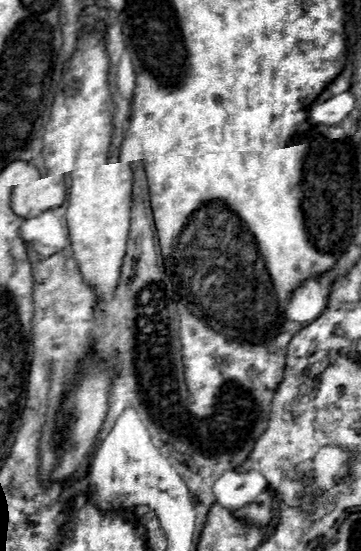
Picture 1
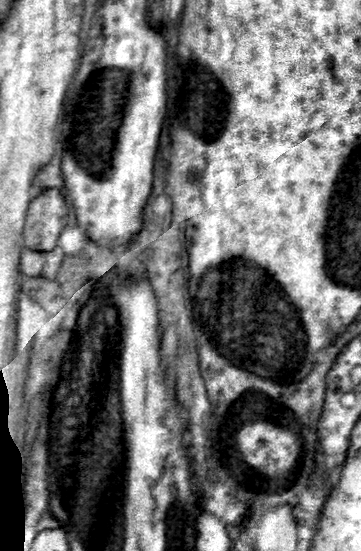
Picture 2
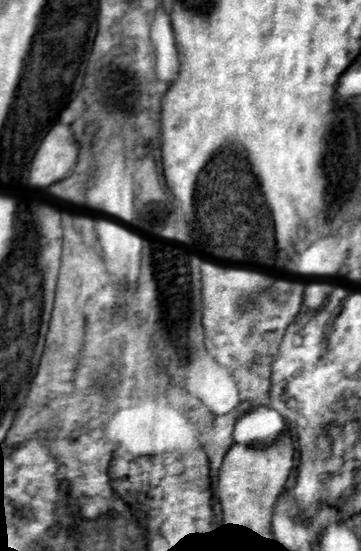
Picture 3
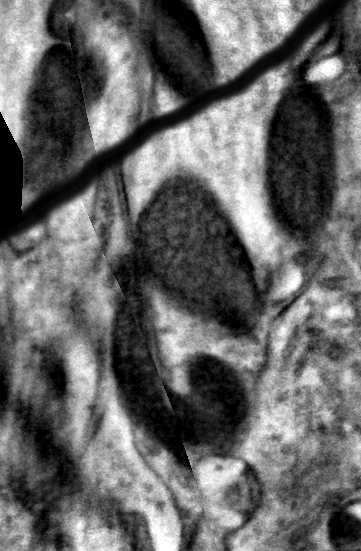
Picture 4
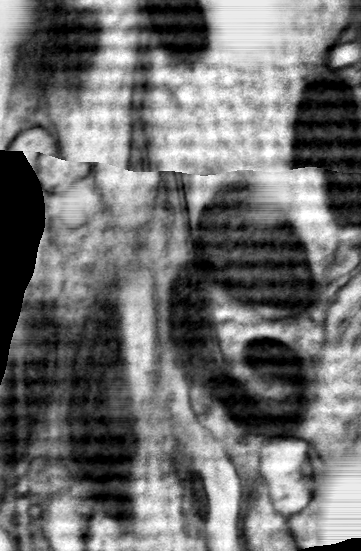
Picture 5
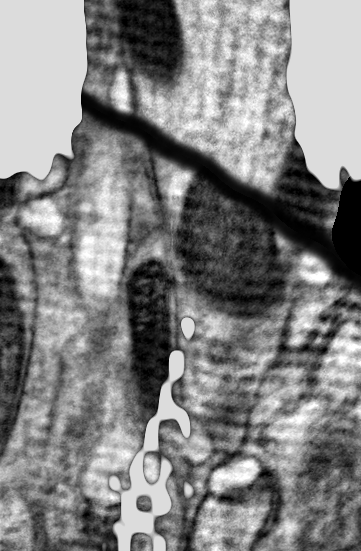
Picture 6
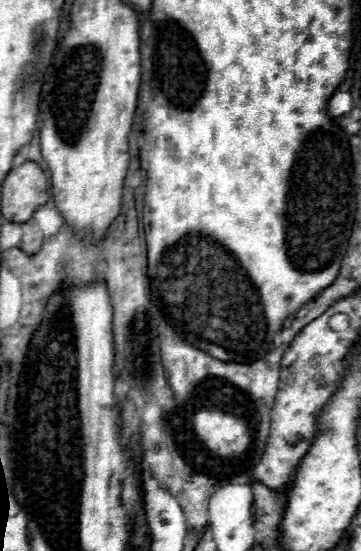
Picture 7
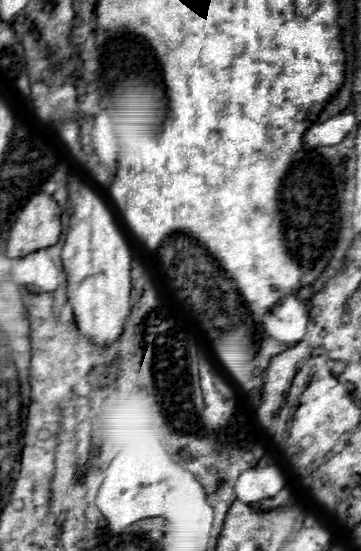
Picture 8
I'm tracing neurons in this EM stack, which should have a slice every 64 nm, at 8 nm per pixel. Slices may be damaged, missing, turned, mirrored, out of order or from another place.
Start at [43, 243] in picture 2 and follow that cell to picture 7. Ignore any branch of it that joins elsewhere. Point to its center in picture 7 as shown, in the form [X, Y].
[24, 192]

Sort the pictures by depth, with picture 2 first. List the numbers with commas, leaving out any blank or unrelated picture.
2, 7, 5, 4, 1, 8, 6, 3

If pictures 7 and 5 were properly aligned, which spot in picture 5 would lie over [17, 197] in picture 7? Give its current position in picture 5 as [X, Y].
[56, 168]

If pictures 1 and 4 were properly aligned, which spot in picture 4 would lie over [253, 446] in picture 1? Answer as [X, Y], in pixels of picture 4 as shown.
[233, 428]

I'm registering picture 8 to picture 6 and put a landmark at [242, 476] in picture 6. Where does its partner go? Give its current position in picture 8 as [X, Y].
[269, 481]

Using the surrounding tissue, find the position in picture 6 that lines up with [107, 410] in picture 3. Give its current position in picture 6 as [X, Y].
[84, 457]

